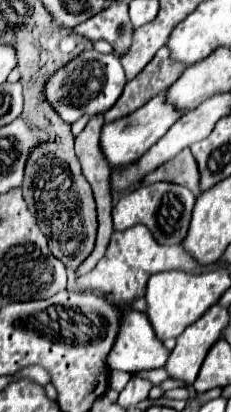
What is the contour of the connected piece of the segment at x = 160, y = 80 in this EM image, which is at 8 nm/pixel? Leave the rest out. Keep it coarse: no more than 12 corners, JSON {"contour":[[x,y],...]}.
{"contour":[[165,47],[107,111],[121,119],[171,87],[185,65],[175,65]]}

